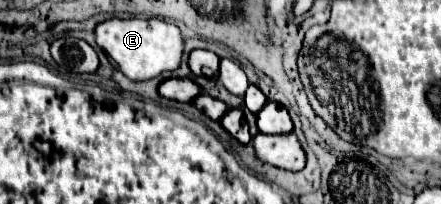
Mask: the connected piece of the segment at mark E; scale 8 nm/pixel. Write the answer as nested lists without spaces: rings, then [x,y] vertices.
[[[111,18],[95,28],[95,40],[99,48],[117,64],[117,68],[133,82],[151,80],[163,72],[173,72],[181,64],[183,56],[183,36],[181,30],[159,18]]]

